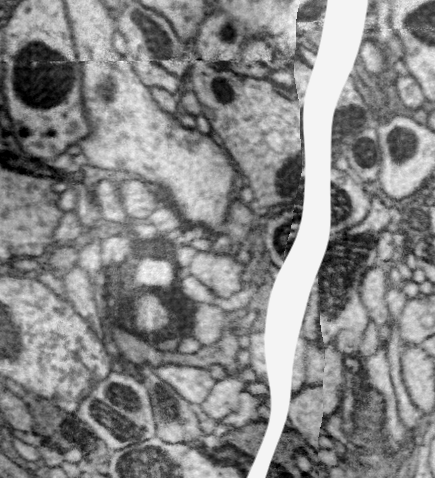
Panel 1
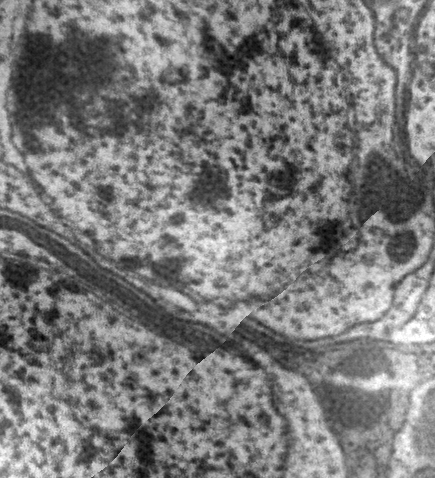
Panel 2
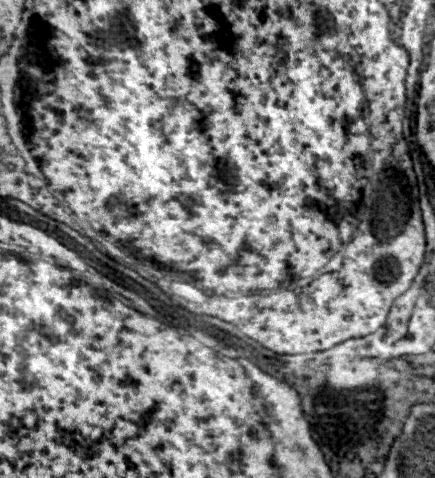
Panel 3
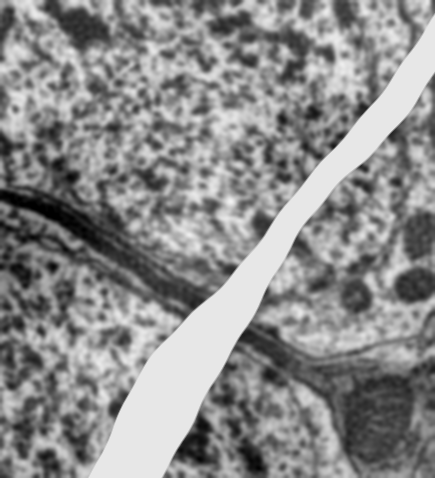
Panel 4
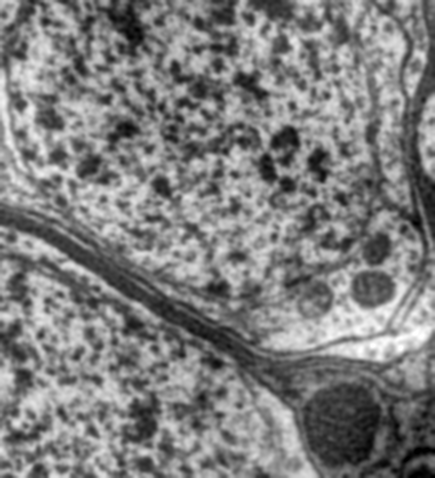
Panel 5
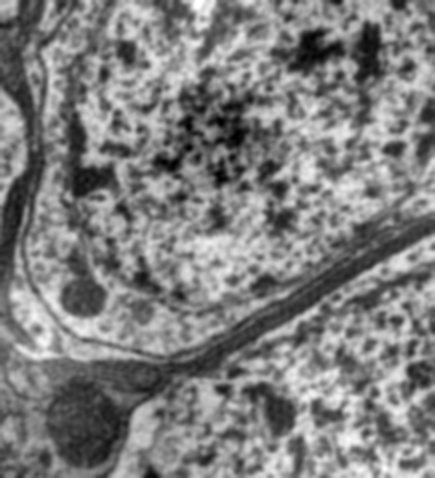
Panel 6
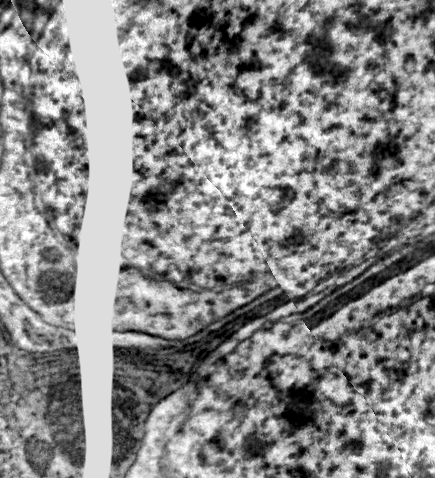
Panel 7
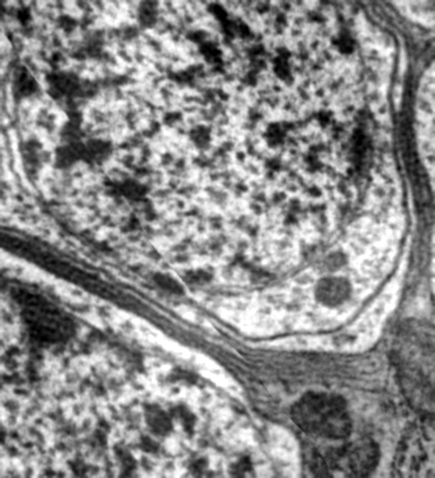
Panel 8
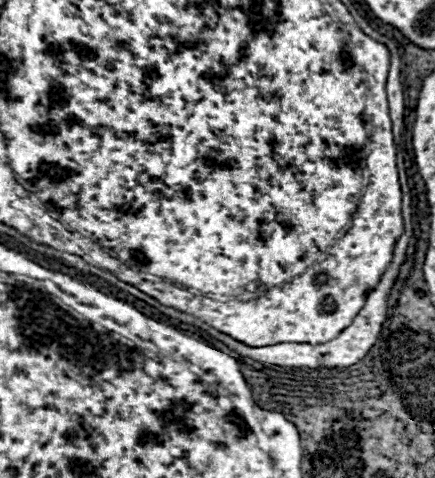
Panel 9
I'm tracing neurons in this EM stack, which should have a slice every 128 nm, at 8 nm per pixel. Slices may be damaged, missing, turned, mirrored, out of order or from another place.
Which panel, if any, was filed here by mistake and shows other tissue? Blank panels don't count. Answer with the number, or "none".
1

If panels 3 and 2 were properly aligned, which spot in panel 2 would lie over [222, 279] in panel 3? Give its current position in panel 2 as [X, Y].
[211, 289]

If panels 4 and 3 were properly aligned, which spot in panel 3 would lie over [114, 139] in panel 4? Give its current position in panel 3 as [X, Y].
[116, 163]

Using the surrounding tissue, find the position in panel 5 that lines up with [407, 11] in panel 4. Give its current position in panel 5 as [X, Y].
[403, 30]

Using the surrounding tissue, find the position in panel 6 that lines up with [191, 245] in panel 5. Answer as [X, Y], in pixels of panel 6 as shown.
[256, 247]

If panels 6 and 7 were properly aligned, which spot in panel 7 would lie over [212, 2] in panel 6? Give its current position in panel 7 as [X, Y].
[231, 15]

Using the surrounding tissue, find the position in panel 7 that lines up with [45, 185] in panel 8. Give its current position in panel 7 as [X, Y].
[425, 185]

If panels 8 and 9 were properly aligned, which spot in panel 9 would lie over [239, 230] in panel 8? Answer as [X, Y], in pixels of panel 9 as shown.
[238, 240]

